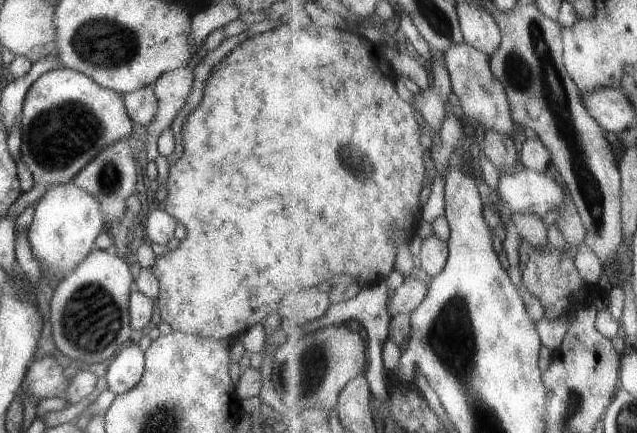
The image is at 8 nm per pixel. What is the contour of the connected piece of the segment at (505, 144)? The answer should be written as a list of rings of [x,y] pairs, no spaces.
[[[491,130],[485,133],[483,141],[483,153],[495,165],[497,171],[505,173],[511,170],[509,167],[516,167],[517,147],[511,137]]]

